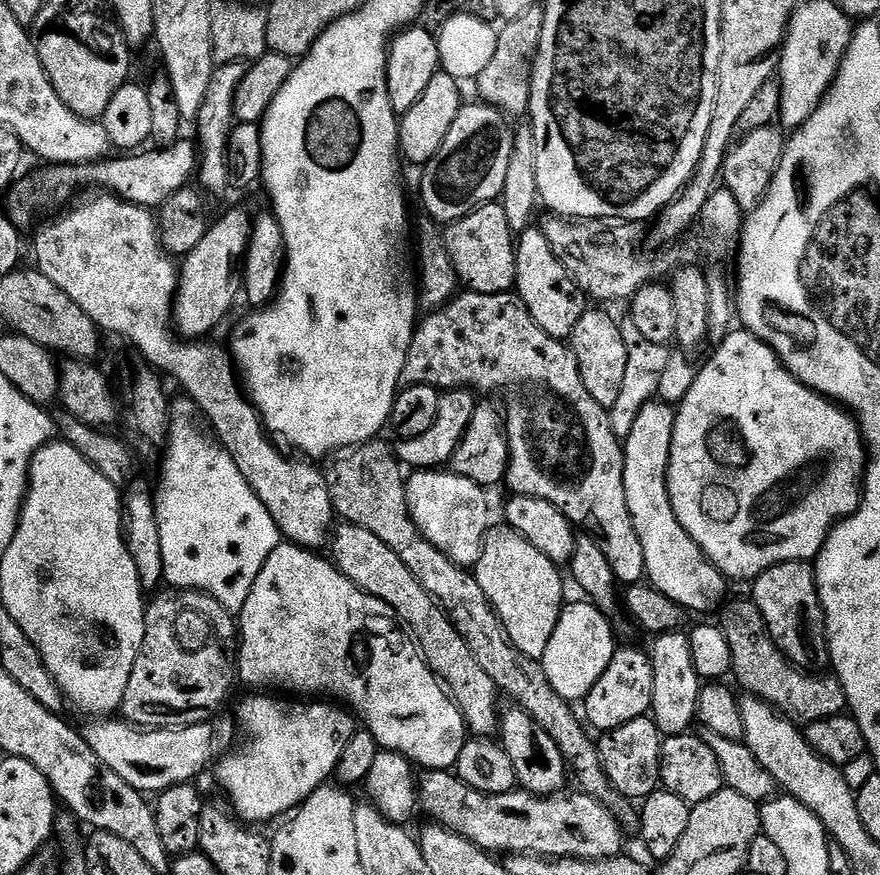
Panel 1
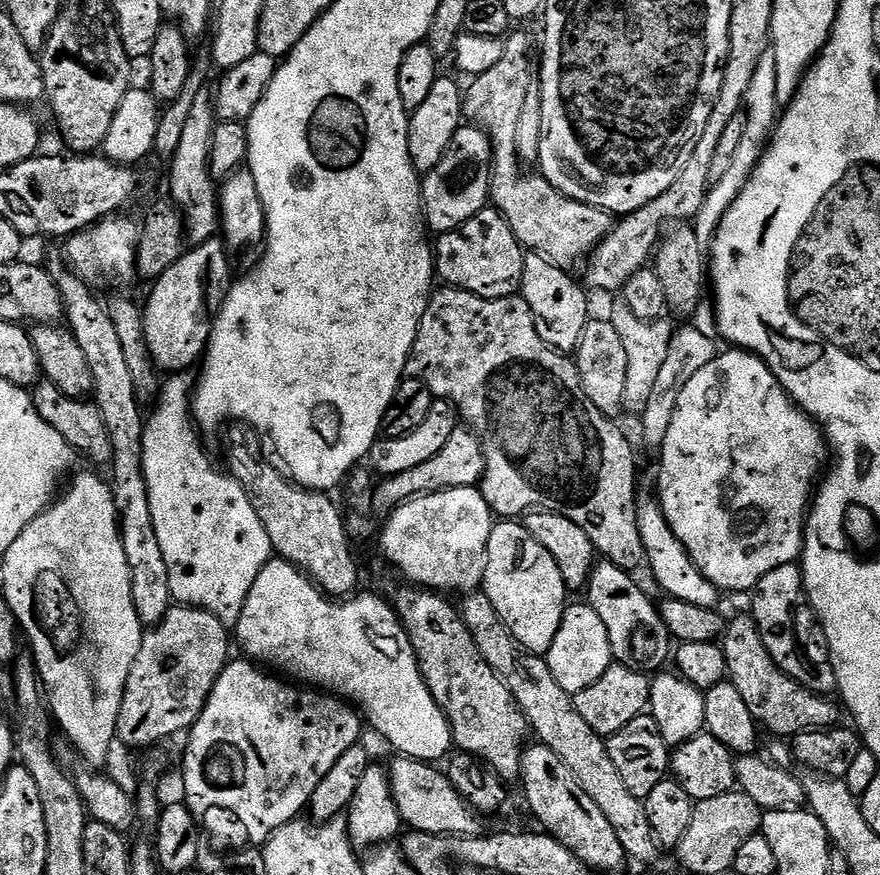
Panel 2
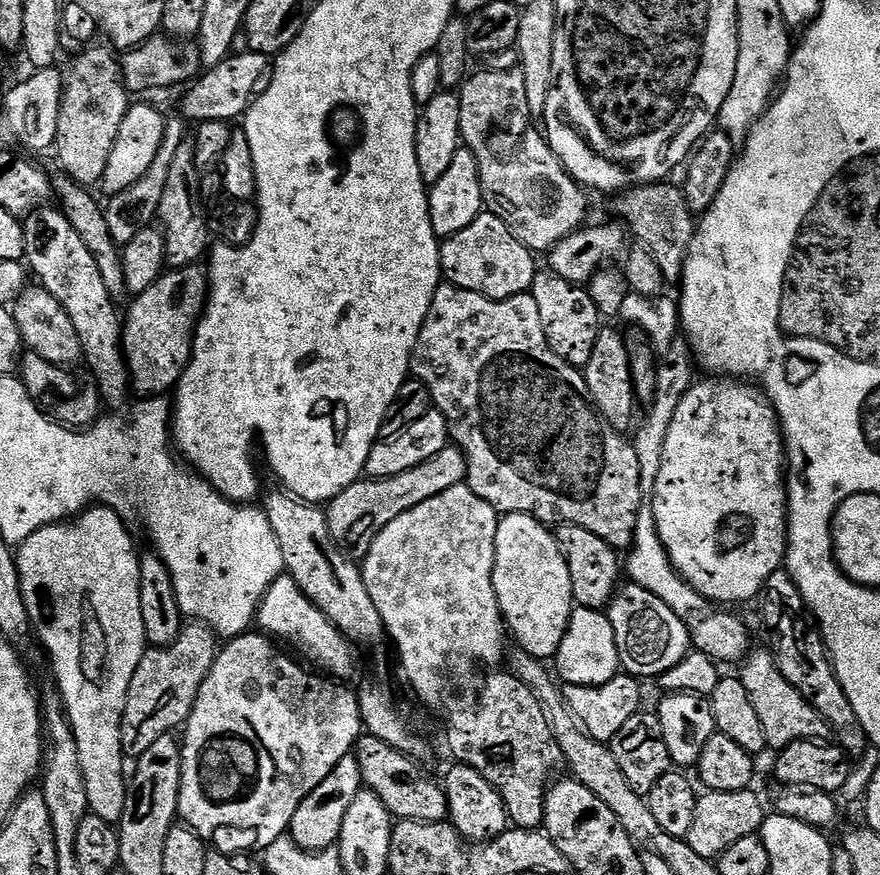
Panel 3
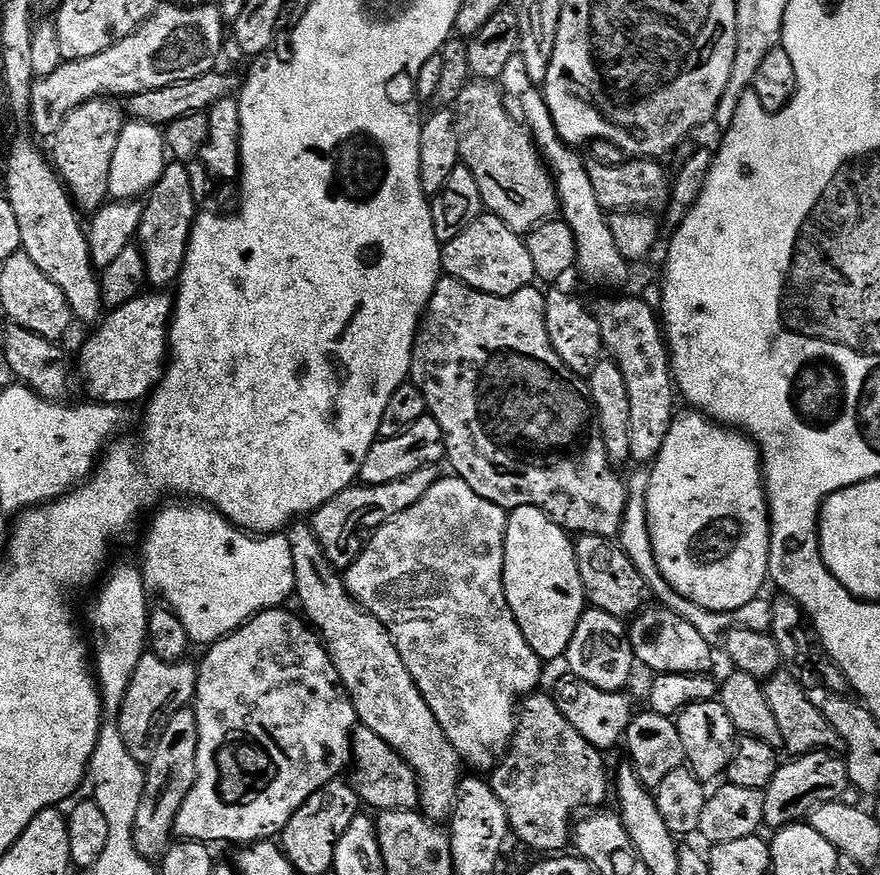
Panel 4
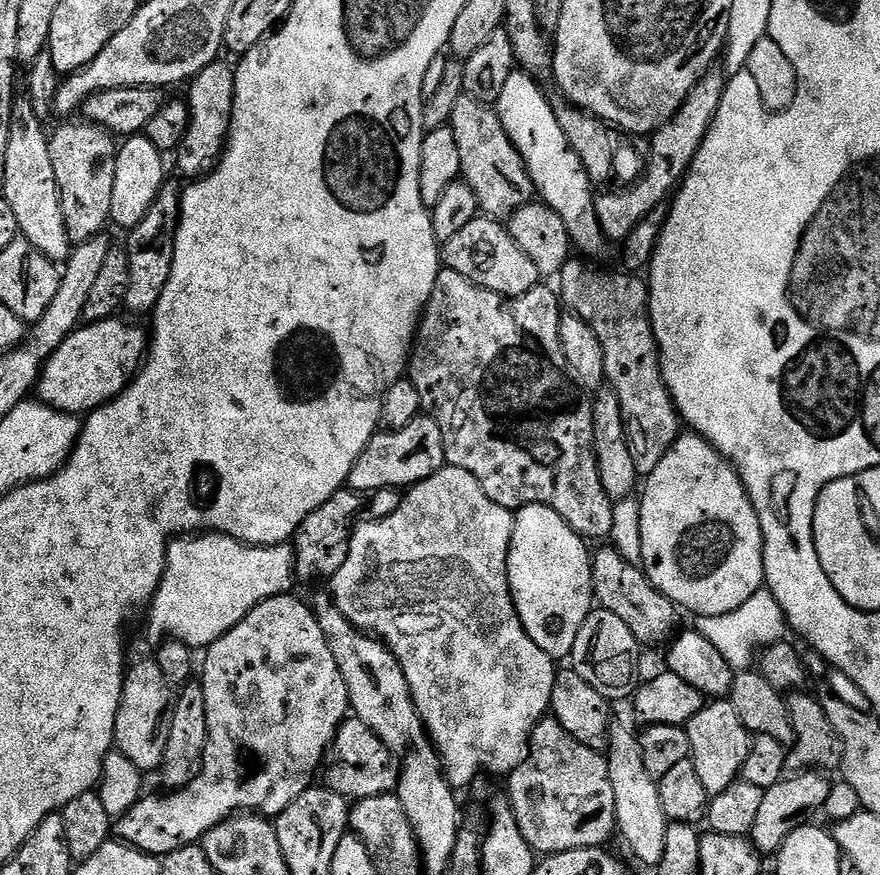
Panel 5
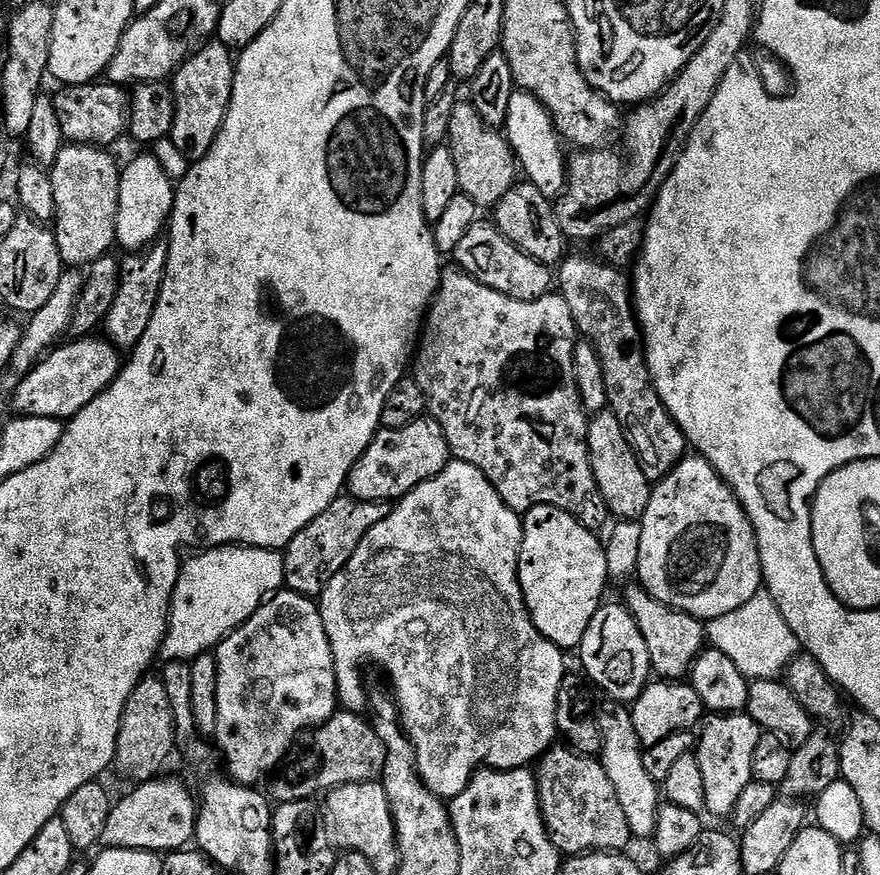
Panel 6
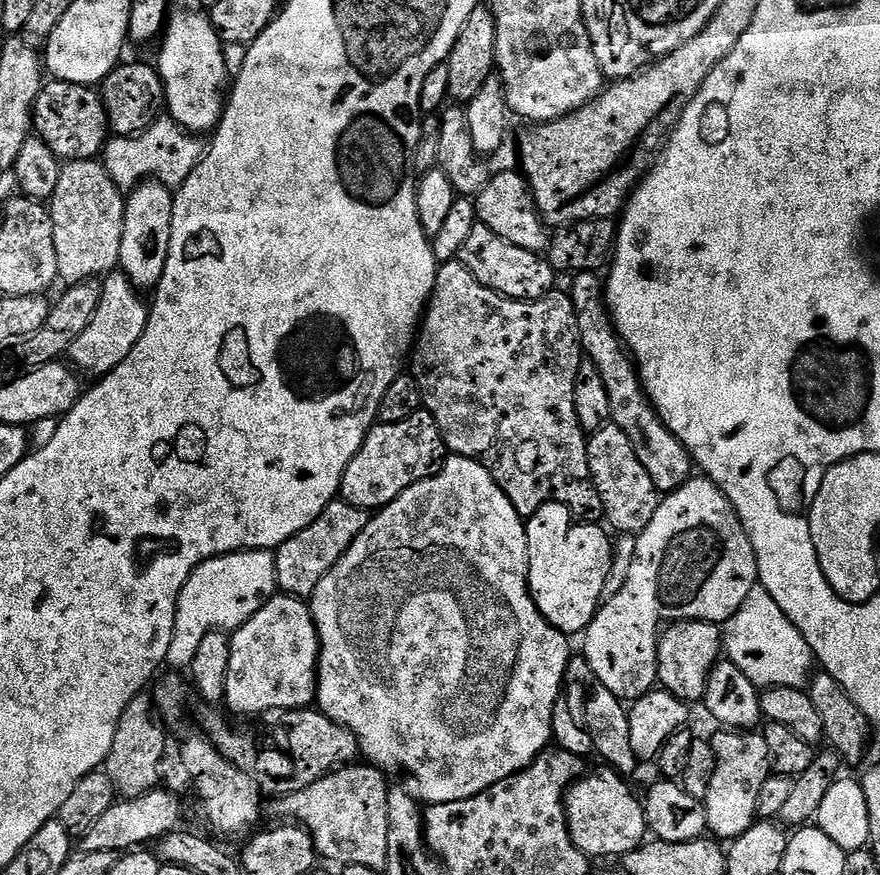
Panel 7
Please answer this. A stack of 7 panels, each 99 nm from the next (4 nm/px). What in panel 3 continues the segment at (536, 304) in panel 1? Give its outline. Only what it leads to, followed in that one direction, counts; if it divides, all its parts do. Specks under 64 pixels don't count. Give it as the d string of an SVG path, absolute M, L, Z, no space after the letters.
M540 270L536 273L530 295L534 302L538 302L538 315L542 318L542 330L546 330L546 342L550 342L550 350L554 350L554 354L558 354L562 362L584 369L586 362L590 362L590 357L594 354L594 342L598 342L598 334L602 330L600 311L598 306L594 306L594 298L590 298L587 287L571 284L554 271Z

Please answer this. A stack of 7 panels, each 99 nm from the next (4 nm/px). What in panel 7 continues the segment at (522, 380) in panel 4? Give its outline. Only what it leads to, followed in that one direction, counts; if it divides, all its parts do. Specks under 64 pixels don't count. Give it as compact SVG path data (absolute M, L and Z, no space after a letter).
M459 259L441 263L435 269L434 281L436 284L432 291L432 299L428 301L426 315L418 329L418 339L410 356L410 374L422 390L424 408L428 410L440 408L440 412L435 413L436 425L443 430L447 451L479 462L492 475L494 482L498 482L498 486L520 516L531 518L540 506L556 502L570 508L576 515L573 517L585 523L599 523L604 517L604 507L597 487L593 484L592 475L589 474L587 435L581 429L574 405L574 382L582 363L582 349L571 295L567 291L553 290L540 300L510 300L498 292L484 289L482 282L478 282L474 274L470 274L470 270L465 264L460 263Z

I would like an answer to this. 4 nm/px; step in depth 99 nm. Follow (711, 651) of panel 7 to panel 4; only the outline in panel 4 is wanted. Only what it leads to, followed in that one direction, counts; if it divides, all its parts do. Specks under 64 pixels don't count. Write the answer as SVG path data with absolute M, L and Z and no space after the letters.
M577 535L574 543L578 574L582 574L585 601L591 607L617 618L635 617L636 613L645 607L644 599L649 599L650 593L642 574L638 574L630 558L626 558L619 543L606 536L582 535Z

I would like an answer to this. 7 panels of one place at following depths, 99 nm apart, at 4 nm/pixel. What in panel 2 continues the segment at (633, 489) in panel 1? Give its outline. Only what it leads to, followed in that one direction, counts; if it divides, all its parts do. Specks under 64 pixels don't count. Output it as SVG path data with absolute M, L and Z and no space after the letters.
M655 495L648 496L645 500L644 497L637 499L636 521L638 534L642 534L646 568L652 571L657 586L665 592L663 595L686 602L690 606L715 609L719 605L720 596L722 597L721 589L716 588L714 582L704 577L702 570L698 570L698 566L694 566L686 546L682 546L674 530L670 530L670 522L666 522L664 511L660 509L659 499Z

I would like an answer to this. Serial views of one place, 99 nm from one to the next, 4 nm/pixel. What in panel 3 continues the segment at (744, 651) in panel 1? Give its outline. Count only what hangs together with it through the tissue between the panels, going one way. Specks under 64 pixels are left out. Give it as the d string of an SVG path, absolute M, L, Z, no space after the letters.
M767 647L750 651L739 665L738 675L742 686L746 686L746 694L750 694L758 722L762 722L762 734L766 734L769 749L783 750L803 740L824 742L829 739L830 729L822 714L818 714L818 710L814 710L814 706L810 706L786 678L782 678L782 670L778 670L776 659Z

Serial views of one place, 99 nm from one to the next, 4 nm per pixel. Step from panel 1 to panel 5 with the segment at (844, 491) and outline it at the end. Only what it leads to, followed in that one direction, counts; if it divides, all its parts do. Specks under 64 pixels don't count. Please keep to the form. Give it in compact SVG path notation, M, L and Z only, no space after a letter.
M681 434L672 443L672 449L664 455L662 462L658 462L658 466L654 466L654 470L643 481L642 492L643 488L644 496L639 497L640 513L642 514L642 567L652 585L658 590L662 590L662 594L666 594L666 598L673 600L685 613L692 612L691 614L696 616L713 616L714 614L730 614L730 610L738 610L738 606L742 606L742 602L746 602L746 598L750 598L758 589L765 587L764 535L762 526L758 522L758 514L750 502L740 473L709 440L695 434Z

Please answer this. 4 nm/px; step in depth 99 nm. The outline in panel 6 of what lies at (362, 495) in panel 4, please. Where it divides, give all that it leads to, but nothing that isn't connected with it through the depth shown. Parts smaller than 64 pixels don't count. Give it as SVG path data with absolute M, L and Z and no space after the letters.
M341 495L283 549L284 588L309 598L320 597L326 586L330 586L330 578L350 562L362 538L366 538L368 531L378 526L382 518L389 516L392 509L393 505L386 500L355 500L350 495Z

